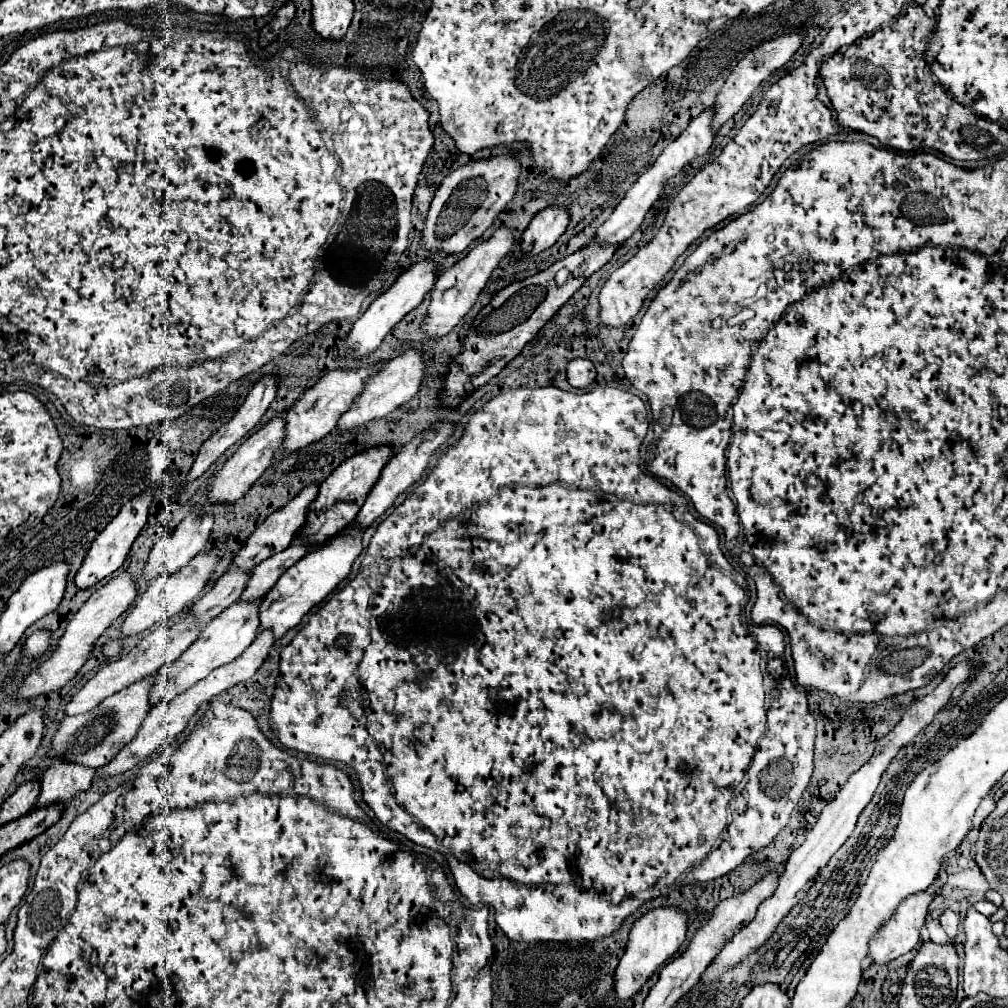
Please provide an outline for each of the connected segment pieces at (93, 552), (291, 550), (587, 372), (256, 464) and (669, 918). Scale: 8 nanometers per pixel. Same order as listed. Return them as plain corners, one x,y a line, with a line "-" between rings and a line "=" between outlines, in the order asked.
146,490
146,492
142,492
140,496
136,496
134,500
126,502
126,504
122,506
122,510
118,512
118,516
114,516
112,522
98,534
98,538
92,542
92,548
90,548
90,552
86,554
86,558
84,558
82,566
80,566
80,570
78,570
76,576
74,576
74,584
76,584
78,590
86,590
86,588
94,586
98,580
110,576
112,572
116,572
116,570
124,564
124,560
126,560
126,556
128,556
128,552
130,552
132,542
136,540
136,536
140,534
140,530
144,528
144,524
146,524
146,520
148,520
148,506
150,506
150,500
152,500
154,496
156,496
154,490
=
292,542
286,550
270,556
264,562
260,562
252,570
250,580
248,580
246,590
242,592
240,600
258,600
258,598
262,598
290,566
294,566
302,556
308,554
306,548
308,546
302,544
302,542
=
576,358
576,360
572,360
572,362
568,364
566,376
568,376
570,386
574,386
574,388
586,388
588,384
594,382
596,370
594,370
594,364
592,364
590,360
=
276,416
272,418
264,428
260,428
256,434
252,434
236,452
232,458
226,460
226,464
222,466
222,470
218,470
214,474
214,480
208,488
208,502
210,504
234,504
236,500
240,500
246,490
250,490
250,486
262,476
262,472
272,464
272,456
276,454
276,450
280,448
284,438
284,416
=
678,906
652,908
632,924
626,952
614,976
614,990
620,1000
632,998
640,990
640,986
652,976
654,970
668,964
668,960
678,952
678,948
686,940
686,930
688,930
688,914

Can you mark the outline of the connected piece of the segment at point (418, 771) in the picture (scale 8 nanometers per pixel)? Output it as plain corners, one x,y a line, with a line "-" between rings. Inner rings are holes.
546,386
546,388
508,390
508,392
502,392
502,394
494,396
492,400
488,400
482,408
478,408
478,410
468,418
462,438
460,438
456,444
450,444
450,446
446,448
446,452
442,452
442,456
438,458
438,464
432,468
432,472
426,476
426,480
424,480
400,506
396,506
394,512
376,528
376,532
366,549
366,556
364,556
364,560
362,560
362,564
360,564
358,576
356,576
354,580
350,580
344,588
340,588
336,594
332,594
332,596
320,606
320,610
310,618
308,626
304,626
304,628
296,634
296,638
294,638
294,640
282,650
282,654
280,654
280,678
278,678
280,684
276,686
276,692
274,692
274,698
272,698
272,704
270,704
270,714
268,714
268,722
270,722
270,728
272,728
272,732
276,734
276,738
278,738
286,748
290,748
290,750
304,752
304,754
312,754
312,756
324,761
350,764
350,766
354,768
354,772
356,772
358,782
360,782
364,802
374,810
376,818
378,818
384,826
388,826
388,828
392,828
392,830
398,830
398,832
404,834
408,840
412,840
414,844
420,844
420,846
424,846
424,848
430,848
430,850
436,850
436,852
438,852
438,850
440,850
440,844
442,844
442,846
446,846
452,854
456,854
456,856
452,856
452,854
446,856
446,858
448,858
450,872
452,872
452,878
454,878
454,882
456,882
456,888
458,888
474,906
476,906
476,904
484,904
490,906
490,908
494,908
494,910
496,910
496,924
500,926
500,930
502,930
510,940
516,940
516,942
518,942
518,940
524,940
524,942
534,944
536,942
568,942
568,940
596,940
596,938
604,938
604,936
610,936
614,930
618,930
620,924
624,922
624,918
628,918
634,910
638,910
646,900
652,900
652,898
656,898
656,896
664,896
666,890
658,890
658,888
668,888
668,886
672,886
678,878
682,878
684,872
686,872
686,880
690,880
690,876
688,876
688,872
690,872
692,878
694,878
694,880
700,880
700,882
708,882
708,880
714,880
714,878
720,878
720,876
732,872
732,870
734,870
736,866
740,866
740,864
744,862
744,858
748,858
752,852
758,852
760,848
768,846
768,844
774,840
774,836
784,828
784,820
790,820
790,814
792,814
792,810
796,808
798,800
802,798
802,792
806,790
806,786
808,786
808,782
810,782
810,776
812,776
812,770
814,770
812,756
814,756
816,720
814,720
814,716
812,716
810,710
808,710
806,694
798,692
798,690
794,688
794,684
776,684
776,689
774,689
773,694
774,703
770,710
764,714
764,688
762,688
762,678
764,678
764,676
762,676
762,670
760,670
760,650
758,650
758,646
762,646
762,658
766,658
766,662
772,660
772,658
782,658
785,650
784,636
782,636
782,632
780,632
776,626
754,626
754,624
750,624
750,630
748,630
748,626
742,622
742,612
744,612
744,606
746,606
746,602
748,602
748,596
746,596
746,590
744,590
744,588
740,588
734,580
730,580
728,576
724,576
724,574
720,572
720,568
722,568
722,570
732,570
732,566
728,564
728,560
724,558
724,554
722,554
722,550
720,550
718,532
716,532
712,526
708,526
706,522
696,520
696,524
692,524
692,528
696,530
696,534
694,534
694,530
690,530
690,526
686,526
686,522
676,520
670,510
666,510
664,506
658,506
658,504
666,504
666,506
668,506
668,504
676,504
677,498
680,498
680,501
684,499
680,497
678,492
674,492
674,490
666,488
662,482
658,482
654,476
648,476
648,474
644,474
644,472
640,470
640,466
638,466
638,450
640,450
640,444
642,444
646,432
648,432
648,412
646,412
644,402
642,402
638,396
634,396
634,394
626,392
626,390
620,390
620,388
596,386
596,388
592,388
590,392
574,394
574,392
558,390
558,388
554,388
554,386
-
362,574
382,574
382,582
378,582
378,590
372,590
372,588
368,586
368,580
366,580
-
346,598
348,598
348,602
350,602
348,606
356,604
356,606
360,606
360,608
366,608
366,614
364,614
362,618
356,618
356,610
346,608
-
760,630
762,630
764,638
760,638
760,642
756,644
756,642
754,642
754,640
756,640
756,632
760,632
-
356,668
358,668
356,676
358,676
360,694
362,694
362,706
364,706
364,716
366,716
366,728
362,728
362,726
358,724
358,720
350,714
348,708
342,708
342,706
340,706
340,700
342,700
344,694
346,694
346,681
354,674
-
464,862
470,862
470,866
474,866
476,870
492,870
492,872
498,872
498,874
502,874
504,878
484,878
482,874
474,872
474,870
472,870
468,864
464,864
-
578,878
582,878
582,886
558,884
558,882
578,882
-
518,882
526,882
526,884
554,882
554,884
558,884
558,886
552,886
552,884
526,886
526,884
518,884

